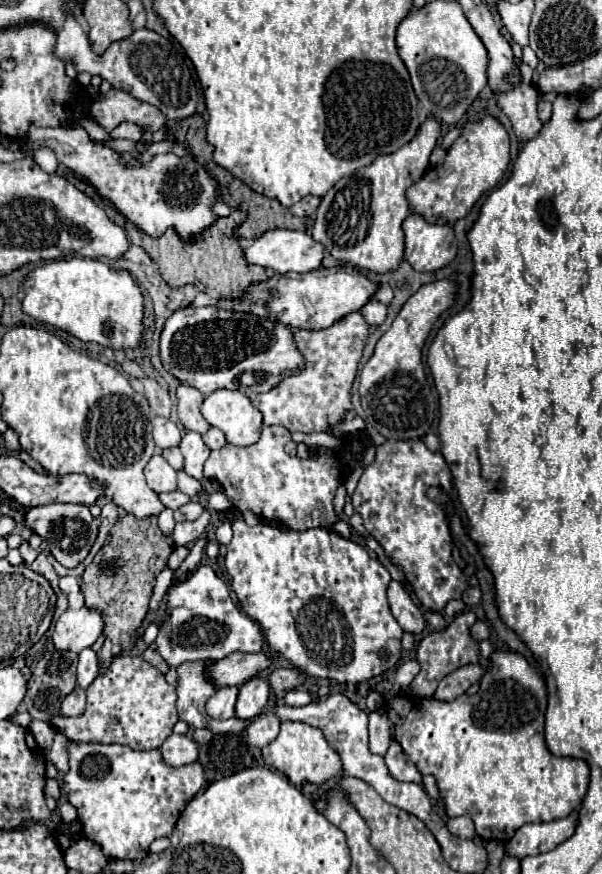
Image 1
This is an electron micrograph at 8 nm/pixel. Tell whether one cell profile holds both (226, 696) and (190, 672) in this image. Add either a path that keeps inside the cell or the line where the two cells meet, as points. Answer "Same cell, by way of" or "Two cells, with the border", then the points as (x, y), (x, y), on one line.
Two cells, with the border (218, 688), (205, 703), (206, 714), (211, 719), (216, 720), (227, 720), (235, 716)

